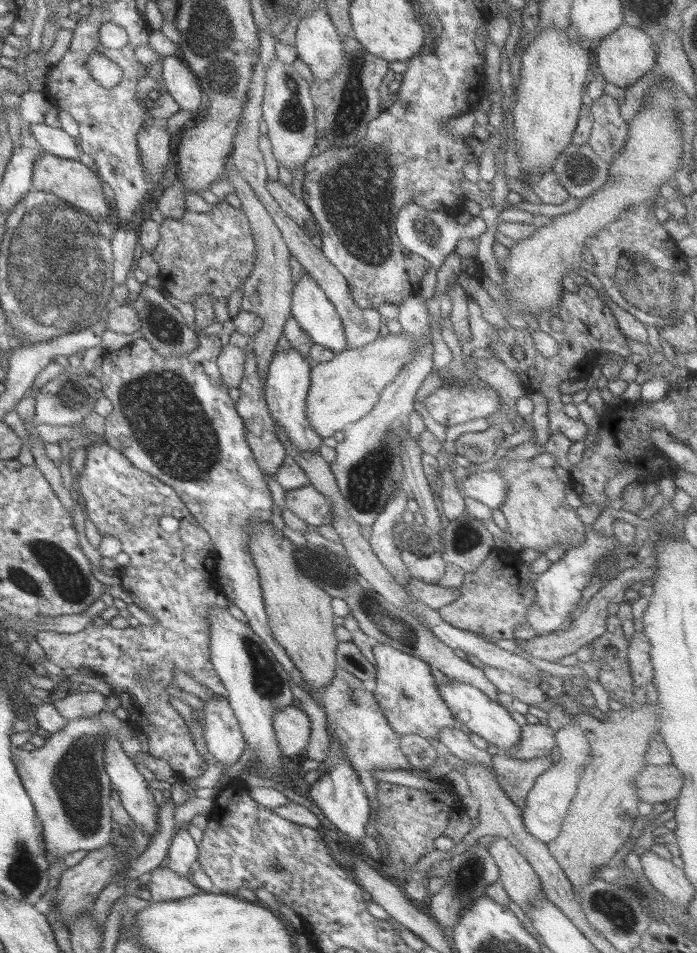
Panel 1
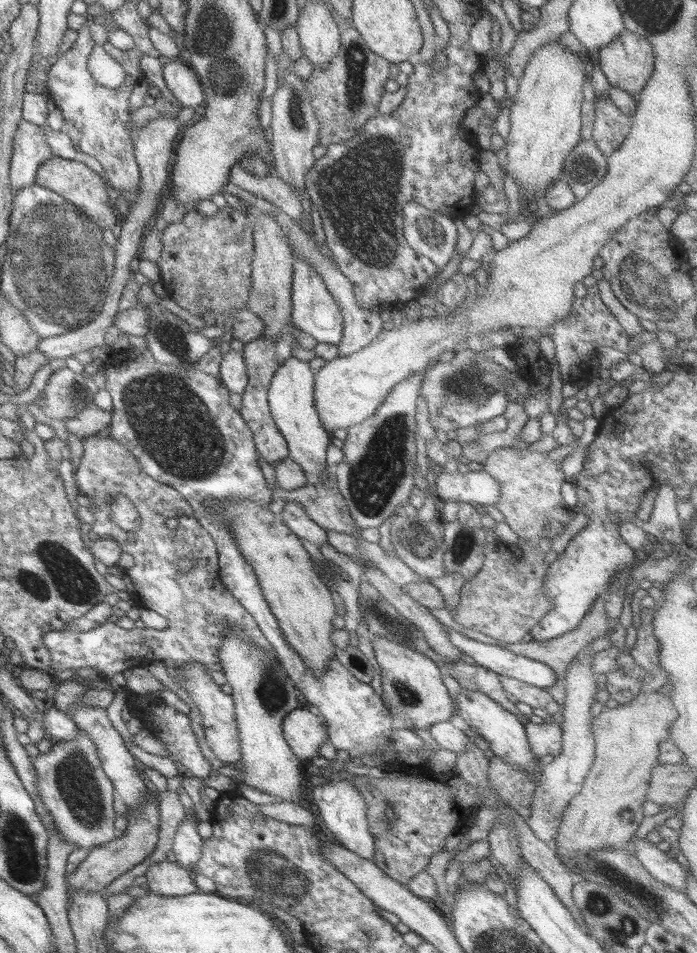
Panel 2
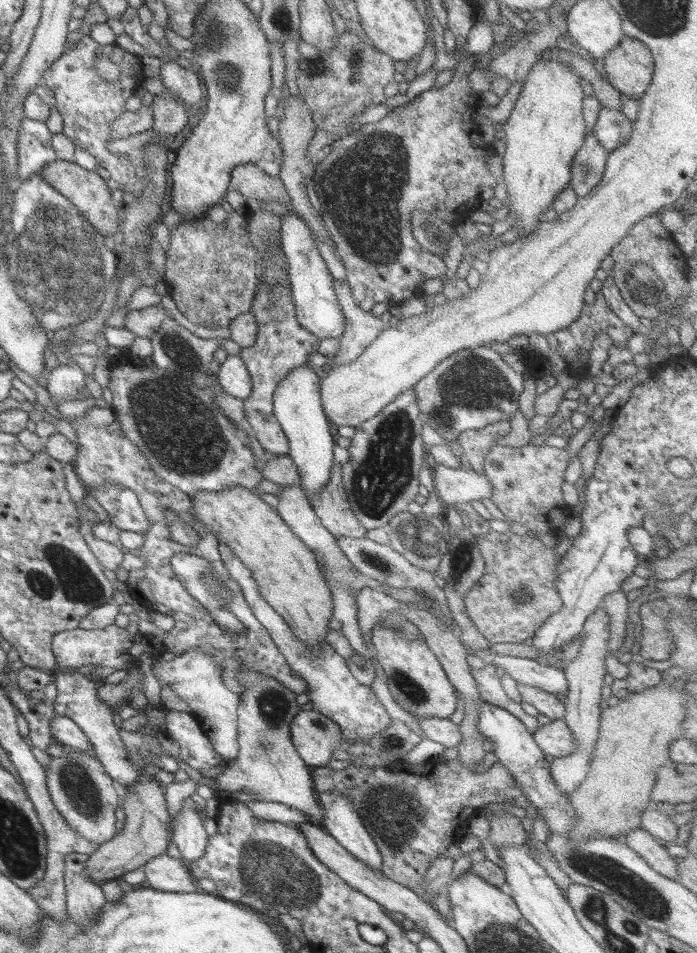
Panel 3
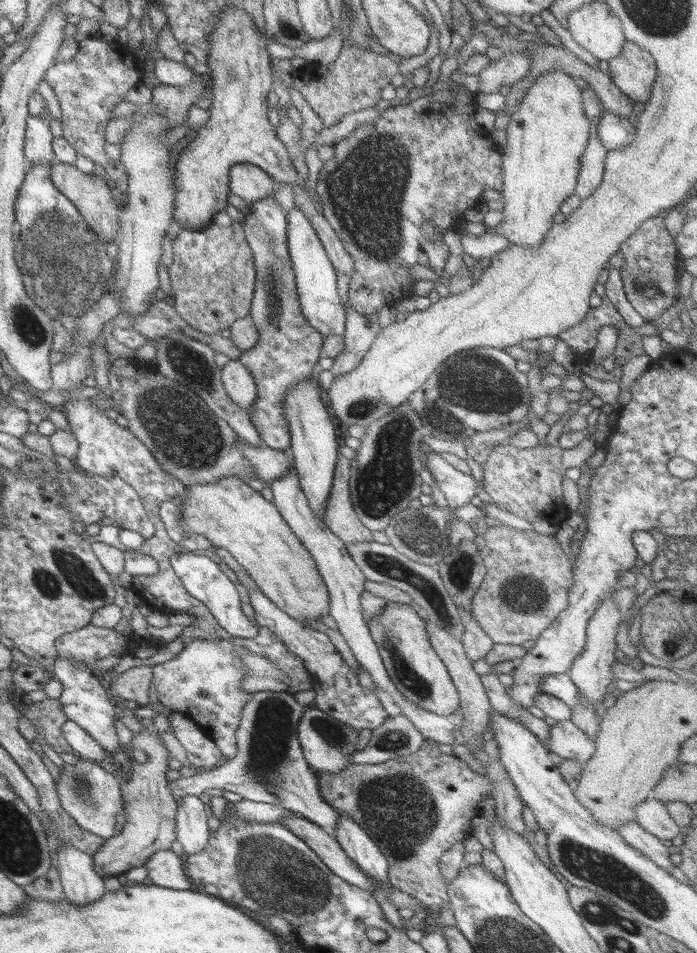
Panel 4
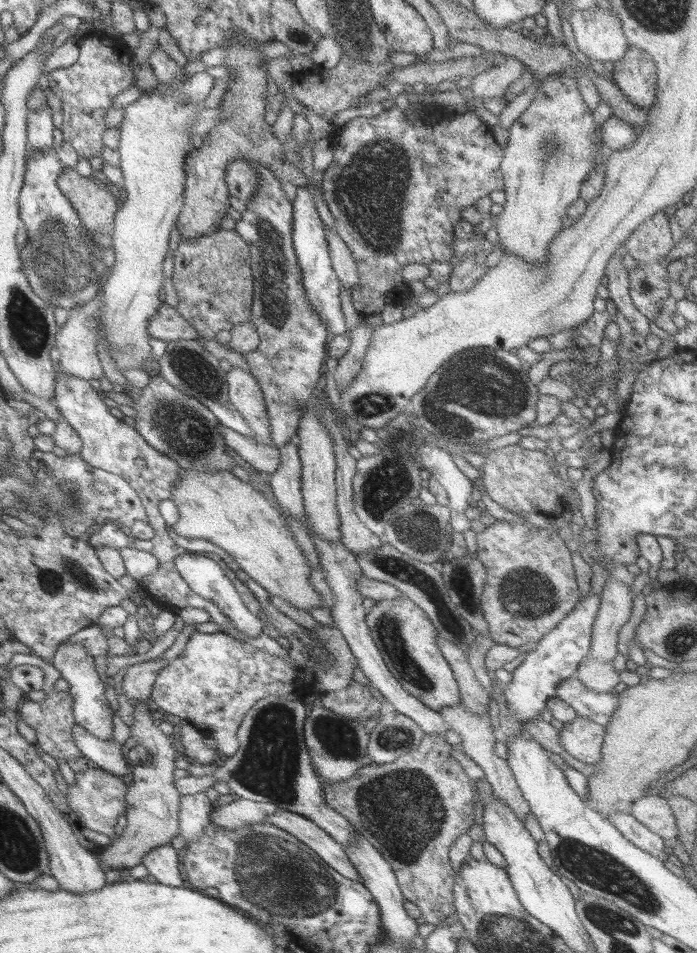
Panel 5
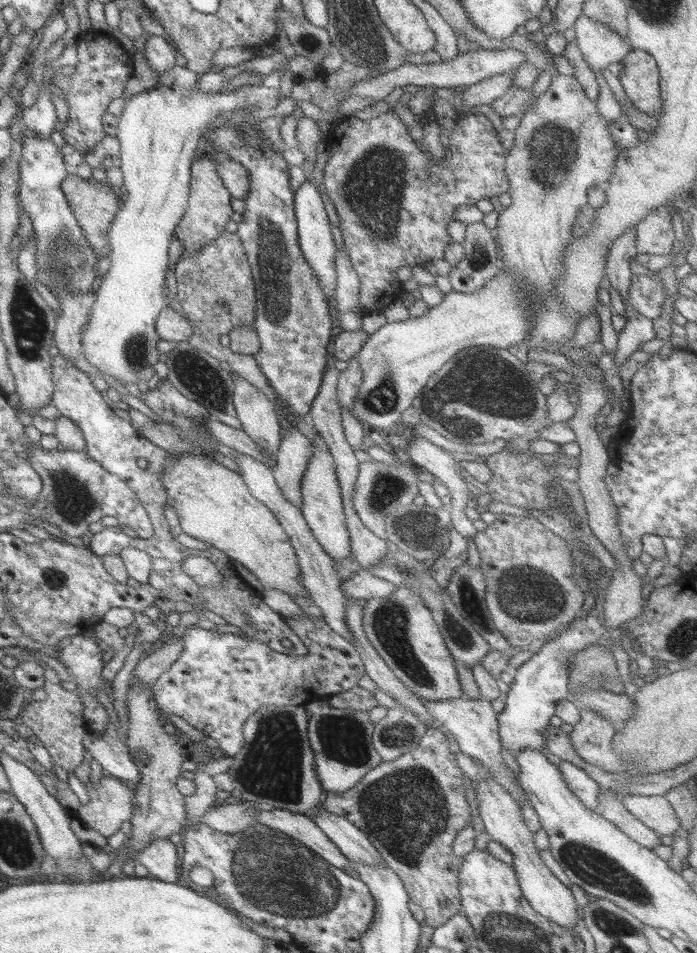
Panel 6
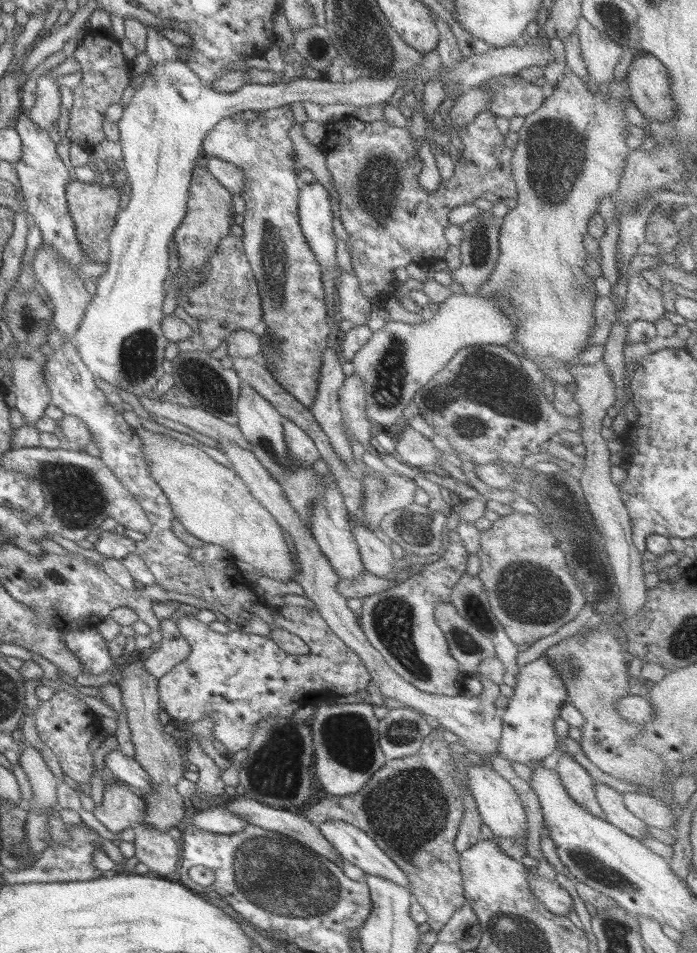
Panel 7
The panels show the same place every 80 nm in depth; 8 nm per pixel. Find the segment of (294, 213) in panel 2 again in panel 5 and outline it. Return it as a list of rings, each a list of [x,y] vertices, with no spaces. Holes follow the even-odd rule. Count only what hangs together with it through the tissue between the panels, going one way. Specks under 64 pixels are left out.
[[[245,160],[229,161],[224,173],[228,193],[246,203],[257,190],[257,173],[251,163]]]

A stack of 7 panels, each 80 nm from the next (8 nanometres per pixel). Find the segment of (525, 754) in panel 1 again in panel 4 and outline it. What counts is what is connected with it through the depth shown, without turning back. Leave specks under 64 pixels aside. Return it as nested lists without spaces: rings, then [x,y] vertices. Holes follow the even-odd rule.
[[[569,719],[550,726],[549,740],[543,742],[543,746],[563,759],[572,758],[583,763],[589,760],[595,750],[594,736],[587,736]]]

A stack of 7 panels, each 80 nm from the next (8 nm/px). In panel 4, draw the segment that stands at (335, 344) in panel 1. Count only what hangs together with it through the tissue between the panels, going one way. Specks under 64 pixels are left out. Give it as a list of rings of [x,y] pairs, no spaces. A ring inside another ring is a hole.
[[[299,207],[286,212],[286,245],[300,311],[304,319],[324,337],[341,335],[344,331],[345,311],[337,296],[335,271],[319,242],[313,227]]]

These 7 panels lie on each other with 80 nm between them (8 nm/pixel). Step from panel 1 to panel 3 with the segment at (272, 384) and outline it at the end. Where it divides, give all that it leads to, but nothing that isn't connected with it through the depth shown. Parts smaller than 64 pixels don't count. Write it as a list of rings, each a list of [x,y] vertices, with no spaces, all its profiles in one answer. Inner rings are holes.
[[[298,366],[275,385],[271,397],[271,412],[288,444],[286,456],[297,468],[298,484],[304,494],[319,492],[328,482],[333,462],[335,439],[329,432],[329,422],[319,402],[319,372],[311,372],[306,366]]]

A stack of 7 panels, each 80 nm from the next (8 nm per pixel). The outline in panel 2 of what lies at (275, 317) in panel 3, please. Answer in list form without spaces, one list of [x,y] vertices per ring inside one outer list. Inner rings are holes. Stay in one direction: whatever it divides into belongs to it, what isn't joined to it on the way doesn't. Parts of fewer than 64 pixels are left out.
[[[289,320],[274,339],[264,339],[262,332],[261,336],[244,345],[241,350],[244,367],[246,368],[247,387],[241,393],[238,414],[251,432],[253,446],[258,458],[265,460],[269,466],[275,466],[279,460],[286,459],[288,454],[281,434],[275,428],[275,424],[272,424],[266,397],[269,381],[271,381],[273,373],[280,364],[283,364],[284,360],[292,357],[291,348],[296,342],[292,332],[294,332],[294,328]]]

